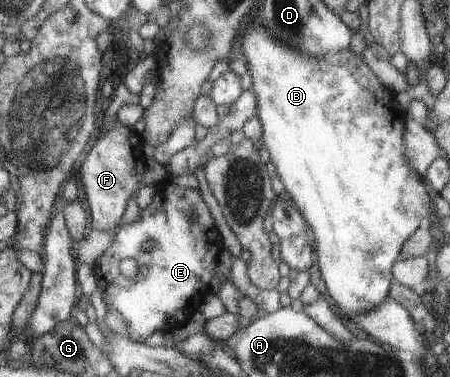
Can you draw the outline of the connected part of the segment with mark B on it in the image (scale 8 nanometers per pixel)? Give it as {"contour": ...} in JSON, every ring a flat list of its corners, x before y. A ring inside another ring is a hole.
{"contour":[[256,23,246,37,240,43,240,51,246,58,247,71,252,79,250,89,254,90,258,97,258,114,262,121,262,147,269,153,269,159,275,166,283,185,285,192,291,196,294,203,306,215,306,221,310,223,309,229,314,232,315,244,318,245,318,267,324,282,326,283,327,292,334,299,336,306,346,313,353,320,356,315,370,313,378,309,384,301,390,297,390,289,394,283,393,269,394,265,401,259,402,247,404,247,409,237,417,231,421,225,424,225,422,219,430,221,430,213,434,215,434,200,430,186,426,183,424,176,418,175,410,167,410,159,406,155,406,109,400,106,396,100,396,93,388,89,374,73,374,69,366,63,363,54,354,53,350,47,342,51,329,52,322,57,308,57,304,53,296,53,290,49,290,45,284,45,282,41,276,41,276,37,270,33,266,25]]}

